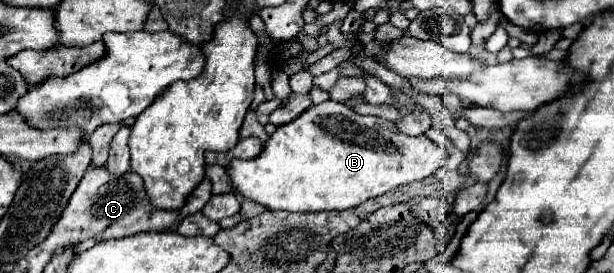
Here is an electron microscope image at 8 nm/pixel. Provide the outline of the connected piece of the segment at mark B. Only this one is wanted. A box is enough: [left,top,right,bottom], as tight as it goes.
[226,101,446,211]

